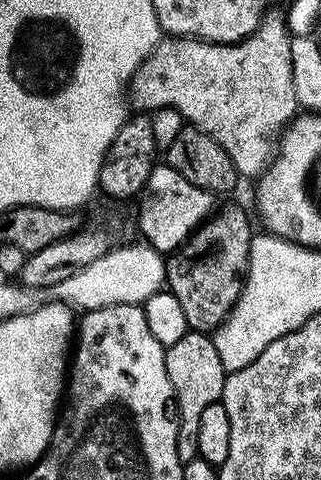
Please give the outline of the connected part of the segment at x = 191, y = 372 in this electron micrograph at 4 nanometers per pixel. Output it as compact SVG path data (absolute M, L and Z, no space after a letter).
M189 332L177 340L177 344L166 347L165 372L169 372L169 384L173 401L177 407L177 456L185 463L199 457L197 452L197 423L201 421L201 412L209 408L209 404L220 401L225 388L228 371L221 364L221 356L217 356L215 340L211 334Z

